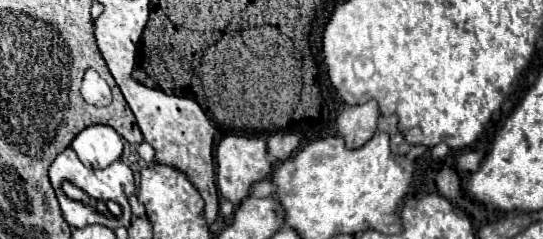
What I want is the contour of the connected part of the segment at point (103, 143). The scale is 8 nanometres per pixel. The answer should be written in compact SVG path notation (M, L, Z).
M94 124L72 140L72 148L84 166L106 168L122 156L122 136L112 126Z

